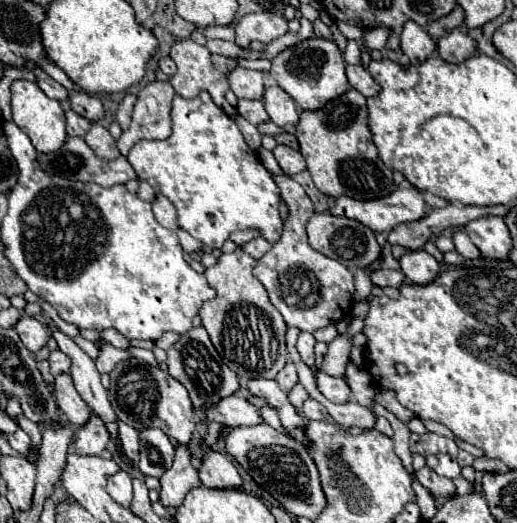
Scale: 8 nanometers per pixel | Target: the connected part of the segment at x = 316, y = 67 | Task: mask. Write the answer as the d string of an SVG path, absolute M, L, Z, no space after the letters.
M316 36L282 50L272 60L270 76L304 110L322 108L328 100L344 94L350 88L346 72L344 72L344 60L342 60L340 48L336 46L334 40L324 40Z

